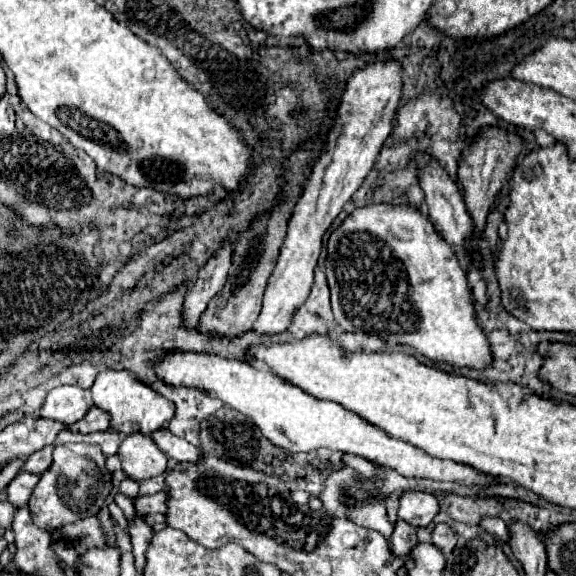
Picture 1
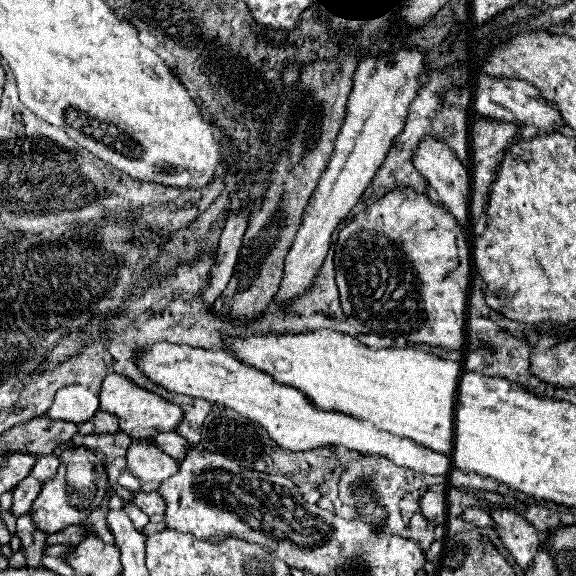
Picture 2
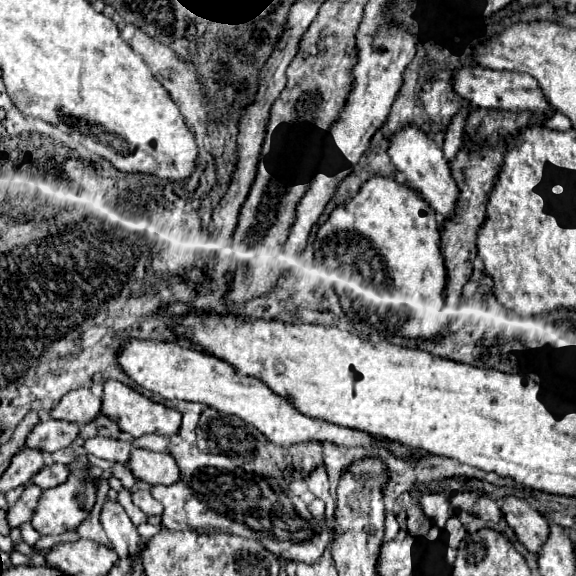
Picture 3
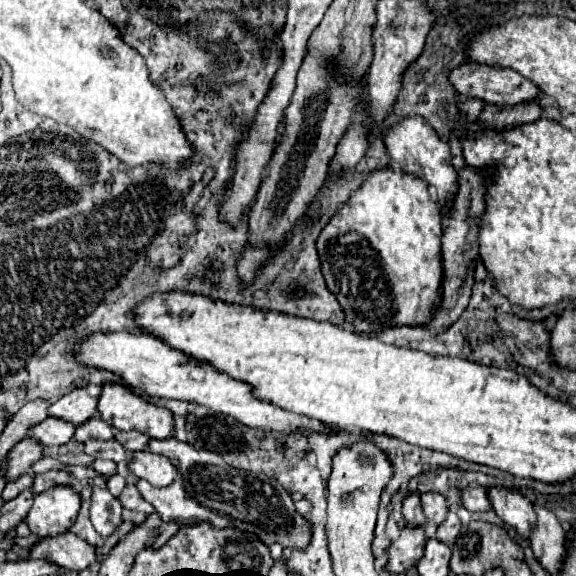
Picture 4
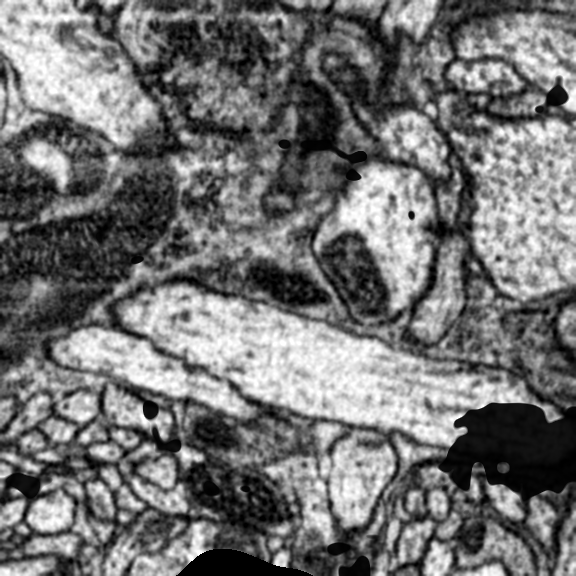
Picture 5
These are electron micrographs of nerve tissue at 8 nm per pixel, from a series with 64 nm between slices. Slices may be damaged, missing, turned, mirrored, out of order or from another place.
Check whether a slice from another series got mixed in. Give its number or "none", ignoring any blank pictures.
none

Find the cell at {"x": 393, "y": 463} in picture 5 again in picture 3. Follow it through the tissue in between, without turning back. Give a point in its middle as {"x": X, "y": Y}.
{"x": 359, "y": 529}

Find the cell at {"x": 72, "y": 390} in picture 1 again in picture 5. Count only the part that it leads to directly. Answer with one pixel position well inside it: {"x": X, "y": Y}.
{"x": 81, "y": 407}

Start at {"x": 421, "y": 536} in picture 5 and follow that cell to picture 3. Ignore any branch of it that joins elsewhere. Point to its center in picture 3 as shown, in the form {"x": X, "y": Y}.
{"x": 396, "y": 560}

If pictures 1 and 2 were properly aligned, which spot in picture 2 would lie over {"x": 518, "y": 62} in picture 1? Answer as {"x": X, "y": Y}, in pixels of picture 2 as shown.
{"x": 500, "y": 61}

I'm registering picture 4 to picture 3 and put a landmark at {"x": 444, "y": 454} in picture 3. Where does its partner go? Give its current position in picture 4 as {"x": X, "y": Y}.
{"x": 438, "y": 452}

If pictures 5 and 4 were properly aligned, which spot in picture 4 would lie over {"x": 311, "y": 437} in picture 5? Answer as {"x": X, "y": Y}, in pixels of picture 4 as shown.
{"x": 311, "y": 437}

